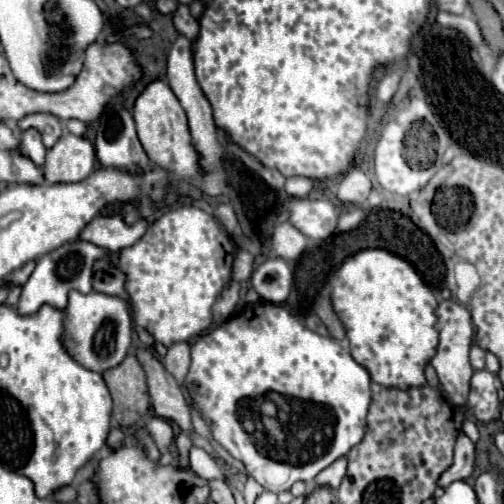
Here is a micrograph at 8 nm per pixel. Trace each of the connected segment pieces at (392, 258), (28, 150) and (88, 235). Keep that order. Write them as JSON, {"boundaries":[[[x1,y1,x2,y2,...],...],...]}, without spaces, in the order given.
{"boundaries":[[[382,247,354,253,332,275,330,301,346,329,352,357,368,369,374,383,402,391,426,383,424,369,438,347,438,299,406,259]],[[28,129,22,133,22,145,20,151,30,157,38,167,42,167,44,163,44,155,46,155,46,147,42,145,42,137,36,129]],[[114,213,92,219,92,223,88,223,88,227,84,227,80,233,80,239,96,243,106,251,120,251,136,243,136,239,140,239,146,229,148,221,144,217,138,217,136,223,128,225,124,221,124,213]]]}

